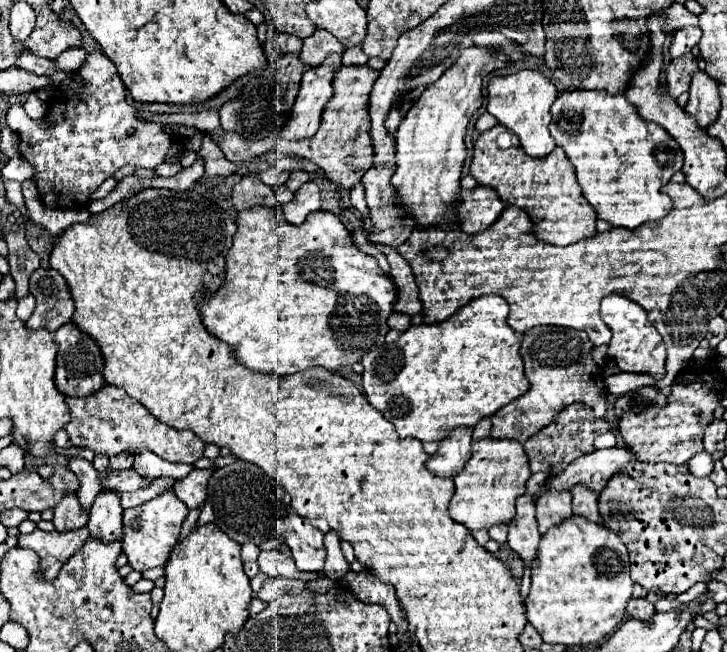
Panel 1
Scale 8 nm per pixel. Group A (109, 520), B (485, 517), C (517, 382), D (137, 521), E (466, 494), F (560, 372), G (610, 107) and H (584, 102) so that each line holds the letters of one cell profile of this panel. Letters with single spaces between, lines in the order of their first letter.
A
B E
C
D
F
G H

